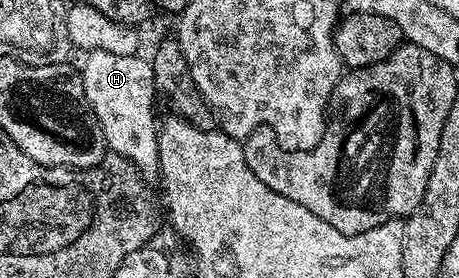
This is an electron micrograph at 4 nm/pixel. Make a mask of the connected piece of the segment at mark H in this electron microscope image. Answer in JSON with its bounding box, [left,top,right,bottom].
[79,50,160,178]

